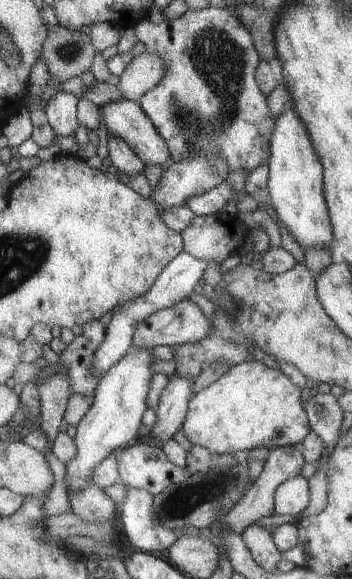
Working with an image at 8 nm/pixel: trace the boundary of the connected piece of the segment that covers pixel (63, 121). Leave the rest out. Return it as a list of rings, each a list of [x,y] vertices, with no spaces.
[[[64,91],[62,93],[54,92],[49,95],[44,113],[55,135],[67,137],[77,129],[77,102],[77,97]]]

